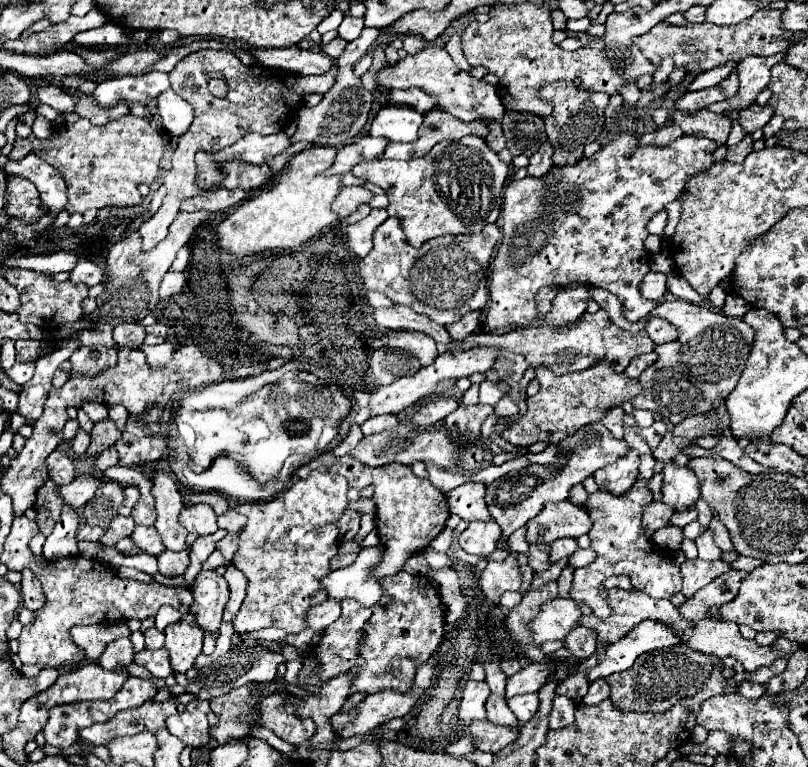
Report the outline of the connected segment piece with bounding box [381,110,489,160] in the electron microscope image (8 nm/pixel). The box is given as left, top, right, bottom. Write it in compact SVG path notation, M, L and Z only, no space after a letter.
M429 110L425 114L423 126L419 128L419 138L415 142L409 142L409 144L395 144L395 142L389 144L381 158L413 160L413 158L425 156L441 140L459 140L467 134L475 134L475 136L487 140L489 128L481 120L463 122L463 120L459 120L447 112Z

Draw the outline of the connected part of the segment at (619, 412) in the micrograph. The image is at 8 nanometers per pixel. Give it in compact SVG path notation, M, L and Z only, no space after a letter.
M617 406L617 408L611 408L609 410L609 414L603 418L603 426L615 436L615 438L623 438L623 416L625 416L625 412L623 412L623 408L621 406Z

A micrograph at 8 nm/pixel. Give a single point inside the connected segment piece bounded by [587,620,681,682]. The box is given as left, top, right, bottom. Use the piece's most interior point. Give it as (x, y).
(651, 635)

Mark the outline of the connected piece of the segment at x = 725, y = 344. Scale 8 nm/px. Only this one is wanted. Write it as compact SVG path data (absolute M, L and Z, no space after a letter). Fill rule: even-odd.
M591 287L589 292L591 298L608 313L611 321L623 330L638 332L644 329L648 319L654 316L669 320L675 328L681 330L679 340L655 346L659 358L653 366L649 366L639 376L645 394L639 394L633 400L635 408L651 410L653 414L663 416L671 424L677 424L687 416L709 412L715 400L727 396L739 382L743 364L747 362L755 338L755 330L741 318L731 318L725 316L723 312L711 312L707 306L675 300L675 302L661 302L648 318L632 323L621 315L623 311L621 302L614 294L598 287ZM663 374L671 374L671 376L663 376Z

